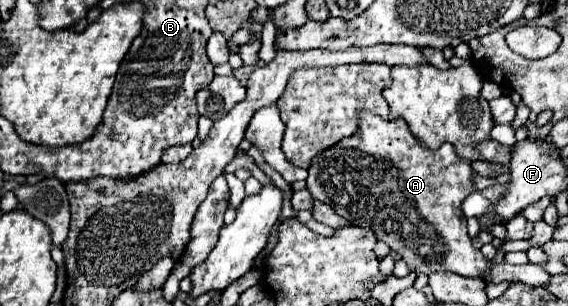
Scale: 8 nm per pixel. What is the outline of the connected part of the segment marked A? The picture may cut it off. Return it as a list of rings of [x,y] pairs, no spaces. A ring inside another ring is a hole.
[[[363,113],[355,137],[339,141],[337,145],[327,149],[327,153],[321,153],[319,157],[315,157],[315,161],[311,161],[307,189],[317,201],[333,207],[341,217],[347,217],[351,225],[365,227],[377,233],[379,241],[387,243],[395,253],[399,253],[413,273],[429,275],[435,271],[449,271],[461,277],[489,275],[489,283],[521,281],[527,285],[549,285],[551,275],[543,269],[543,265],[501,263],[493,267],[493,263],[487,261],[481,251],[471,245],[461,203],[471,191],[475,191],[471,179],[473,173],[475,171],[471,169],[471,163],[457,157],[455,149],[449,143],[441,145],[437,151],[425,149],[413,137],[405,121],[385,121],[371,113]]]

